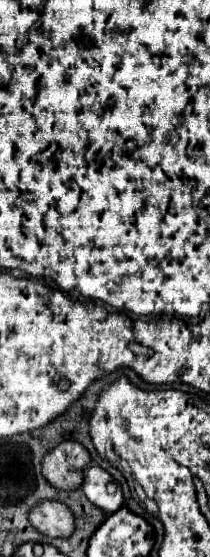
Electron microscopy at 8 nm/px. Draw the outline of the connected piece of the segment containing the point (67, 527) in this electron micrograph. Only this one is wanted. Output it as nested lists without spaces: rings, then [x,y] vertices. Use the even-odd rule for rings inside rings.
[[[40,501],[28,511],[28,521],[48,537],[68,537],[74,531],[74,517],[60,501]]]

